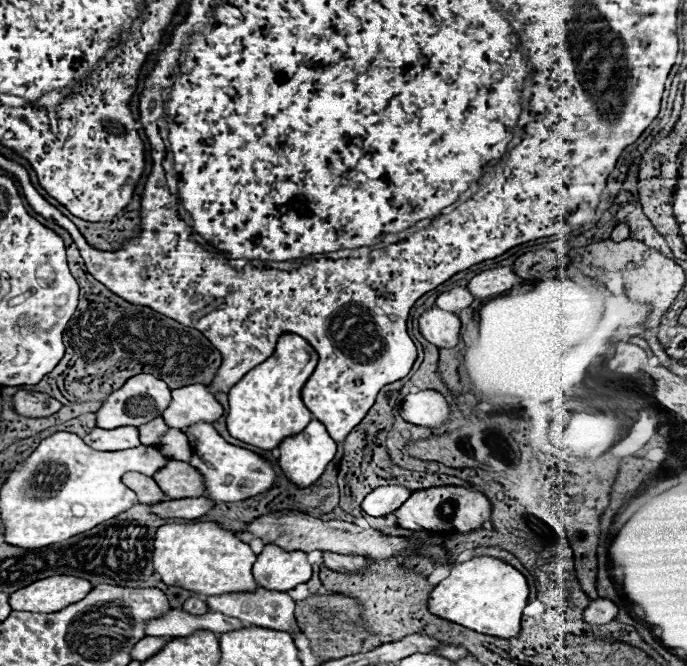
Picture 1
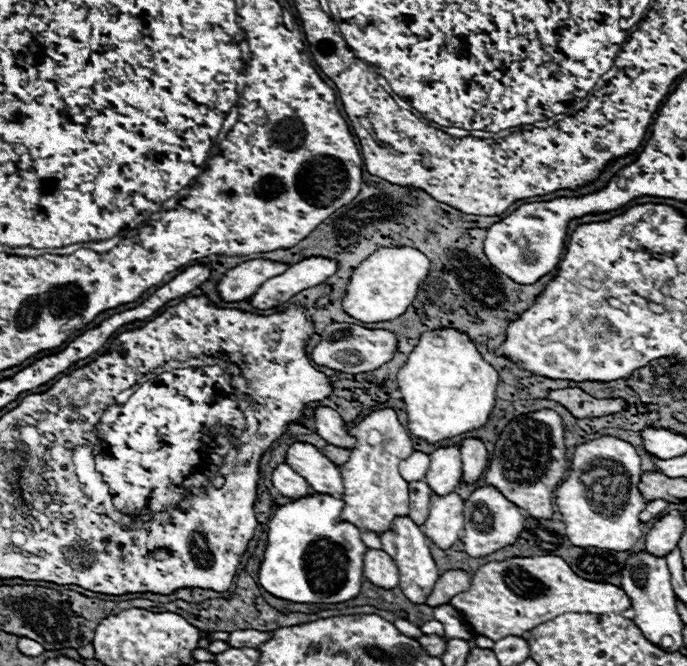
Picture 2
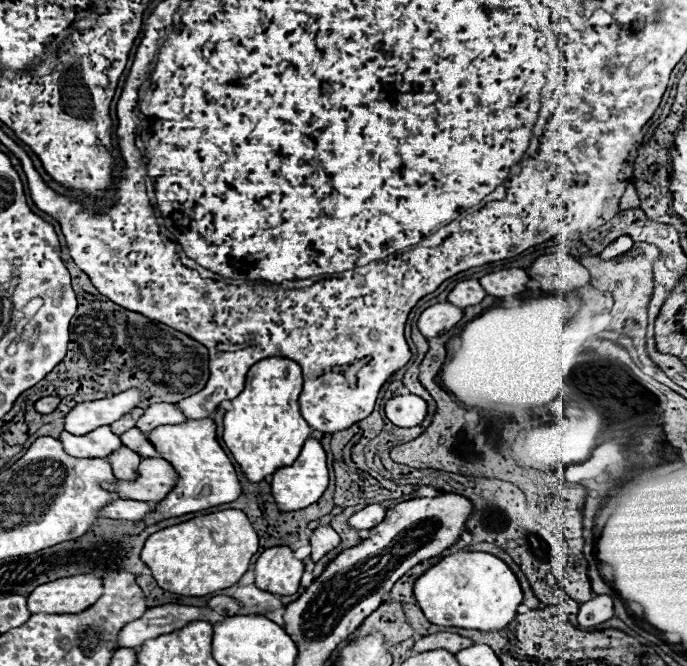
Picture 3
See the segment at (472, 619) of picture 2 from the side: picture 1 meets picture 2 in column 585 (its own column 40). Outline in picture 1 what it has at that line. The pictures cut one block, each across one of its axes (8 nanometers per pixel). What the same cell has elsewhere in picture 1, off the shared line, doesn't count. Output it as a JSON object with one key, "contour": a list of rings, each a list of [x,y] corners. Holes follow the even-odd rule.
{"contour":[[[48,576],[36,580],[8,596],[12,610],[20,612],[58,612],[78,600],[82,600],[92,590],[92,584],[76,576]]]}

